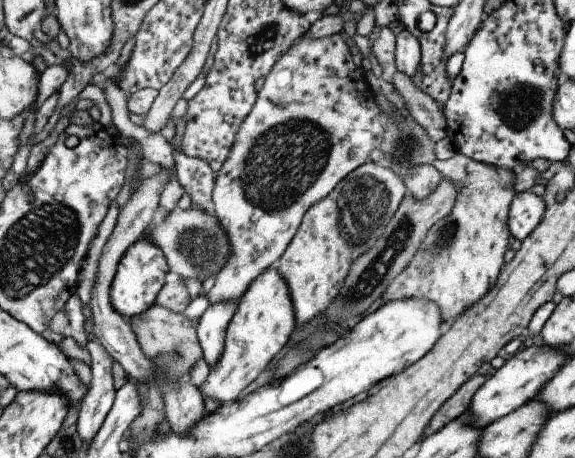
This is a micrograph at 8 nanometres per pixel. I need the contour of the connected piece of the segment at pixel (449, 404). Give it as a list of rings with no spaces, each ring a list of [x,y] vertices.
[[[474,373],[464,384],[461,384],[460,388],[457,388],[456,392],[453,392],[452,396],[447,398],[435,414],[431,416],[431,419],[427,422],[420,435],[419,441],[428,438],[441,426],[444,426],[447,422],[454,420],[457,416],[468,410],[472,395],[485,383],[486,379],[484,375]]]

